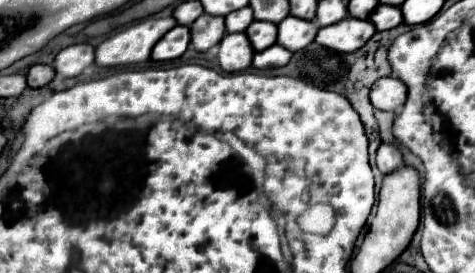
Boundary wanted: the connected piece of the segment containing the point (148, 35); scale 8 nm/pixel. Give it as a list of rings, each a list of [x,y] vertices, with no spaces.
[[[147,17],[137,21],[123,31],[107,37],[95,47],[95,63],[99,67],[117,67],[117,65],[135,65],[149,59],[155,43],[177,25],[173,17],[157,19]]]

